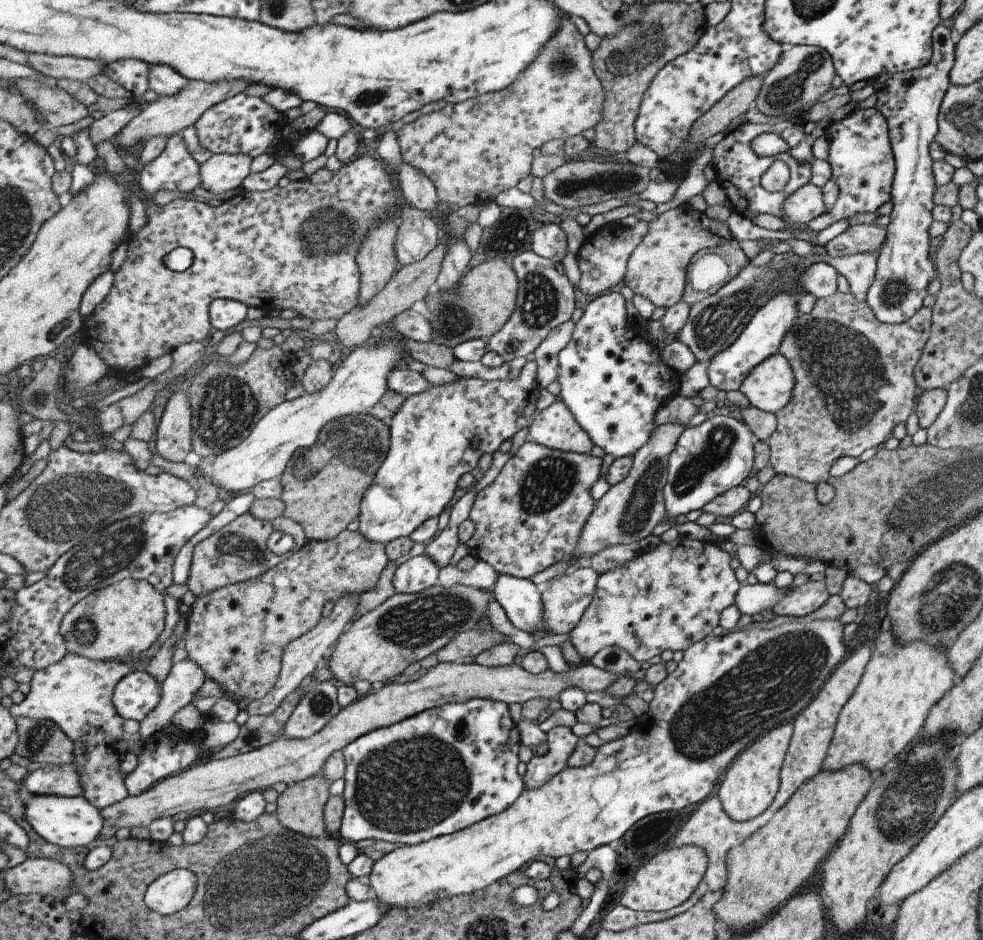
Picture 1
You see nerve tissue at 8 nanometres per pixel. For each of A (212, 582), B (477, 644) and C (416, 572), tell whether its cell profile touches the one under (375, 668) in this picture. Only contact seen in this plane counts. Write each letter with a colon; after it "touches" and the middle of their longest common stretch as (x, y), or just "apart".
A: apart
B: touches (454, 637)
C: touches (417, 592)

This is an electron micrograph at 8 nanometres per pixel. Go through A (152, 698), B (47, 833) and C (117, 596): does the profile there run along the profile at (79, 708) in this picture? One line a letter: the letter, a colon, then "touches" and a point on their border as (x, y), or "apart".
A: touches (113, 697)
B: touches (91, 801)
C: touches (99, 660)

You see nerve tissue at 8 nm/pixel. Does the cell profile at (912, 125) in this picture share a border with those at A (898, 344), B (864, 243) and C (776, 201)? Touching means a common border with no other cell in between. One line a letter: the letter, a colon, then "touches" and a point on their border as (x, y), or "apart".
A: touches (886, 322)
B: touches (883, 240)
C: apart

